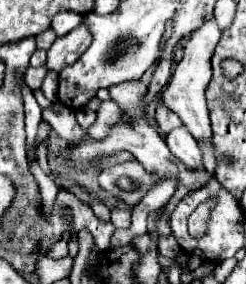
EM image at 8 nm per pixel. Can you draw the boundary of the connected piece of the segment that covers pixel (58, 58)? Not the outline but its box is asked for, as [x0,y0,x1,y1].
[48,23,92,71]

